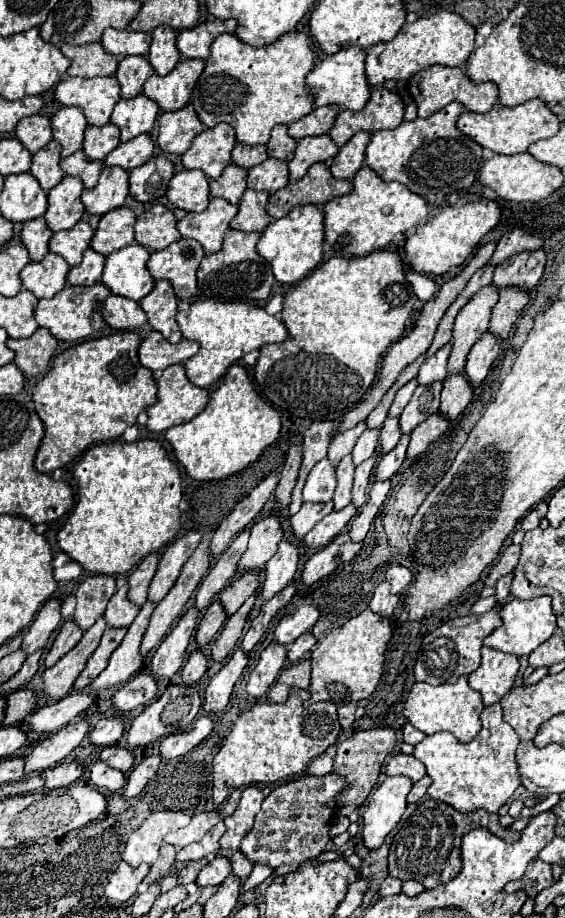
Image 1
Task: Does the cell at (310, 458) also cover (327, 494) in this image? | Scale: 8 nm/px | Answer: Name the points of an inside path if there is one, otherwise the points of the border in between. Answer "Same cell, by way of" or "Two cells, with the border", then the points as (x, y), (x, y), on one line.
Two cells, with the border (304, 501), (302, 491), (309, 472), (319, 460), (327, 457)

